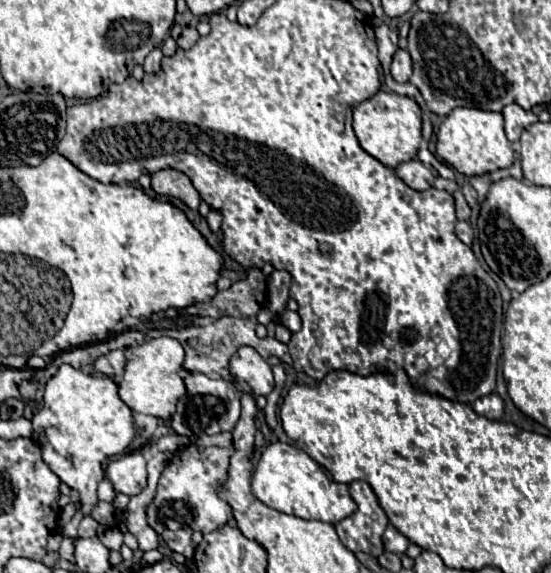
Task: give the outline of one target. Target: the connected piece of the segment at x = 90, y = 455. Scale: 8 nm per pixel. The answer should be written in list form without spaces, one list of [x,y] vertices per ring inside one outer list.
[[[61,365],[59,371],[47,381],[45,387],[45,397],[43,397],[43,409],[33,415],[33,441],[41,447],[43,461],[51,467],[51,471],[67,483],[71,489],[75,489],[81,497],[81,507],[73,515],[73,519],[61,527],[61,535],[73,539],[77,543],[77,525],[83,517],[91,515],[95,505],[99,503],[97,499],[97,485],[101,483],[101,461],[109,455],[119,455],[123,453],[135,439],[135,423],[133,423],[133,413],[131,409],[119,399],[119,387],[111,377],[91,377],[81,373],[79,369],[71,365]]]

